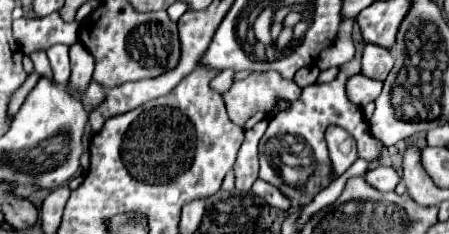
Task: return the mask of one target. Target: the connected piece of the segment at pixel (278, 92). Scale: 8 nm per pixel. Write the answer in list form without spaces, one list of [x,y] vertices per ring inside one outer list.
[[[268,70],[268,72],[254,72],[248,78],[234,82],[232,88],[224,94],[224,100],[226,100],[226,108],[228,108],[230,120],[234,124],[238,124],[240,128],[248,130],[248,128],[252,128],[256,122],[264,120],[272,112],[272,108],[274,108],[278,98],[284,98],[284,100],[292,102],[292,100],[300,98],[300,92],[302,92],[302,88],[296,86],[292,80],[282,78],[274,70]]]

